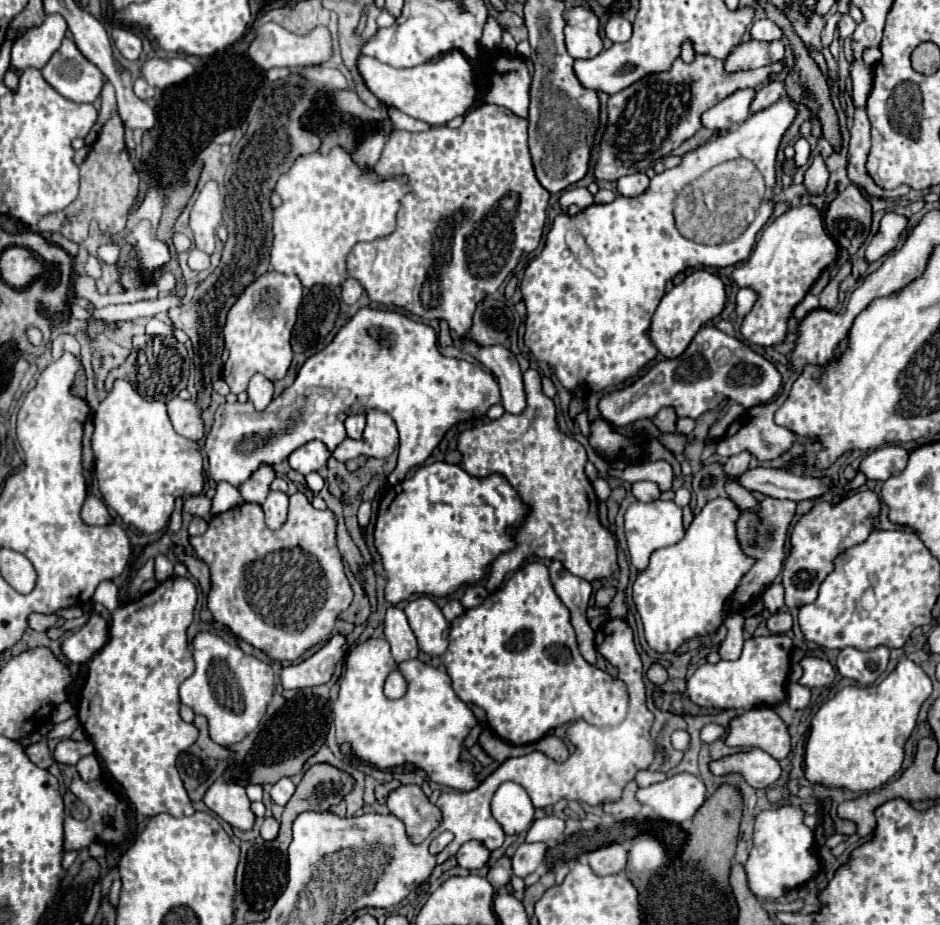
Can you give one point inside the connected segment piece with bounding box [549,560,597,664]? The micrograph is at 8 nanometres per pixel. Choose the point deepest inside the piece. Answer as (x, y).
(574, 592)

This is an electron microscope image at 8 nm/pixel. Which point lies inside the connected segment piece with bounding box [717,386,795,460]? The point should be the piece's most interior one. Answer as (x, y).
(755, 431)

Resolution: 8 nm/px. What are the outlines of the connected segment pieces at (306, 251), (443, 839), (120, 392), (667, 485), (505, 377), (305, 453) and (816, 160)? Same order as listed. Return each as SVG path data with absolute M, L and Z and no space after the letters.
M341 146L331 148L329 154L313 152L299 156L293 166L281 174L275 192L281 196L281 206L273 208L273 246L271 246L271 266L283 274L295 274L305 288L315 284L327 288L339 288L347 278L345 258L349 250L359 242L373 242L385 238L395 230L395 218L401 198L409 192L409 180L405 174L381 178L373 168L359 168L353 154Z
M450 832L441 833L431 842L429 846L430 853L433 855L440 853L453 840L453 838L454 836Z
M115 380L111 392L95 412L93 426L95 432L91 438L91 448L95 454L95 476L99 482L99 490L105 504L111 506L125 524L133 524L145 534L161 532L173 514L177 498L201 494L205 484L201 448L197 442L191 442L173 430L163 402L147 402L127 380Z
M657 460L657 462L639 462L639 464L631 464L623 470L619 468L609 468L607 476L613 476L621 482L637 482L637 480L651 480L659 486L661 492L669 492L671 490L671 482L673 482L673 470L669 466L669 462Z
M465 340L465 352L475 356L481 364L485 364L501 386L501 404L509 414L521 414L527 406L525 402L525 388L519 364L509 348L505 346L477 346Z
M313 440L313 442L307 442L305 446L297 448L289 456L289 464L293 470L297 470L301 474L309 474L309 472L317 472L319 468L323 468L329 458L331 458L331 452L327 450L327 446L323 442Z
M815 154L811 160L811 166L805 172L805 180L803 180L807 196L821 196L827 188L827 180L829 180L829 172L825 168L825 162L819 154Z

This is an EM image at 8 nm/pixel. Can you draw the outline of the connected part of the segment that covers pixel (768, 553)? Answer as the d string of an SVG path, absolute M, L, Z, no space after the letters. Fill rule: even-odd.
M765 498L761 502L761 512L753 514L753 512L741 512L739 522L737 522L737 536L741 542L741 548L745 554L757 558L755 566L743 576L739 588L735 590L735 594L731 596L729 604L733 608L741 608L751 604L755 598L759 598L765 588L775 580L775 576L781 572L783 566L783 558L785 558L785 542L787 542L787 530L791 524L791 518L795 514L795 502L791 500L775 500L775 498Z

